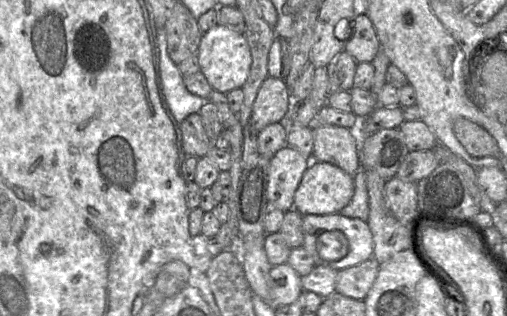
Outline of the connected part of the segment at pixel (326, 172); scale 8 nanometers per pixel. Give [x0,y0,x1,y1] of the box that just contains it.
[293,160,353,215]

